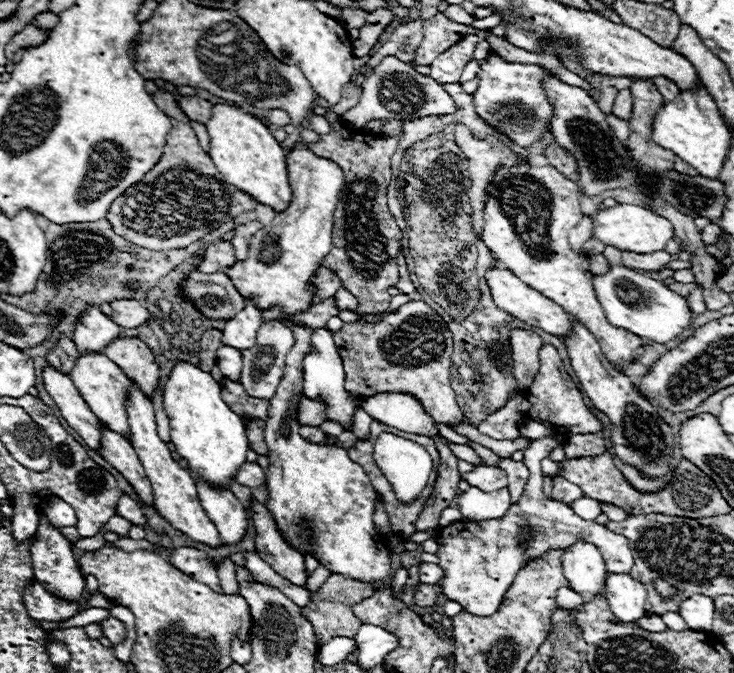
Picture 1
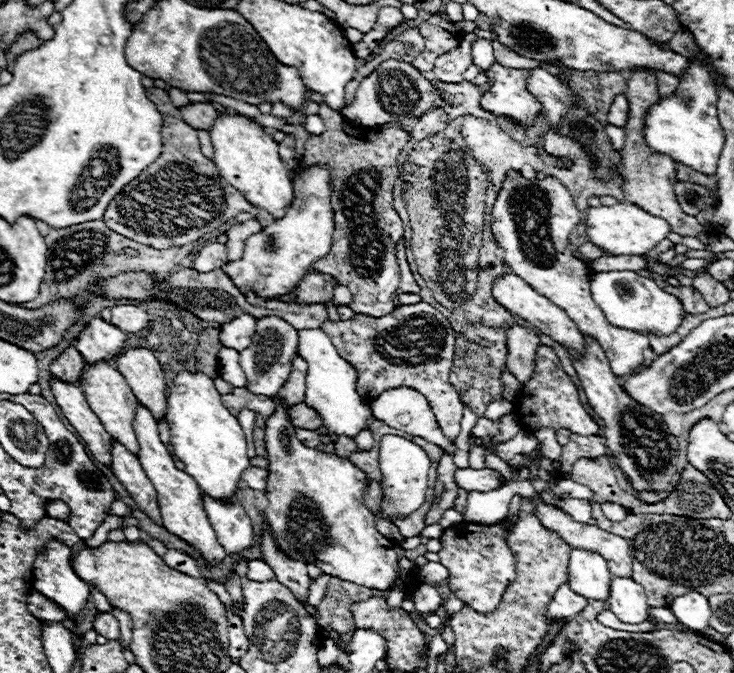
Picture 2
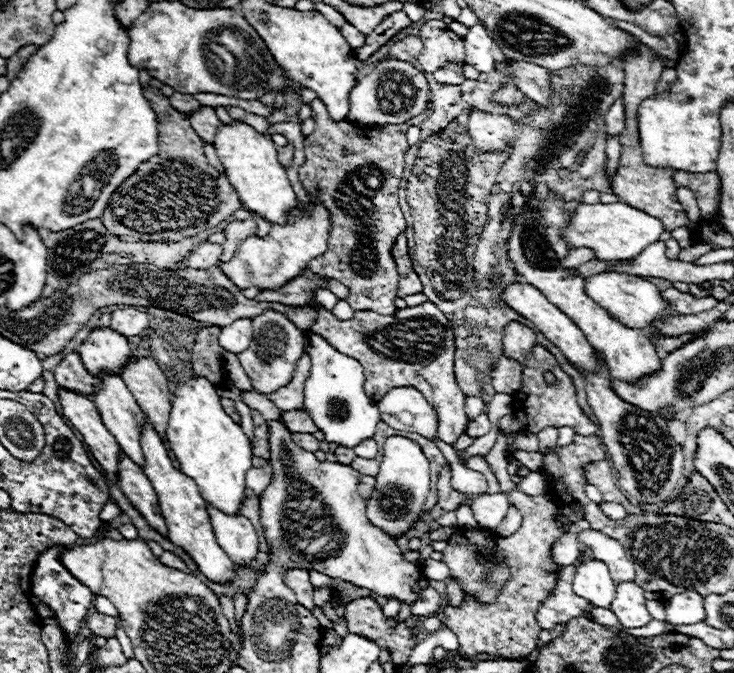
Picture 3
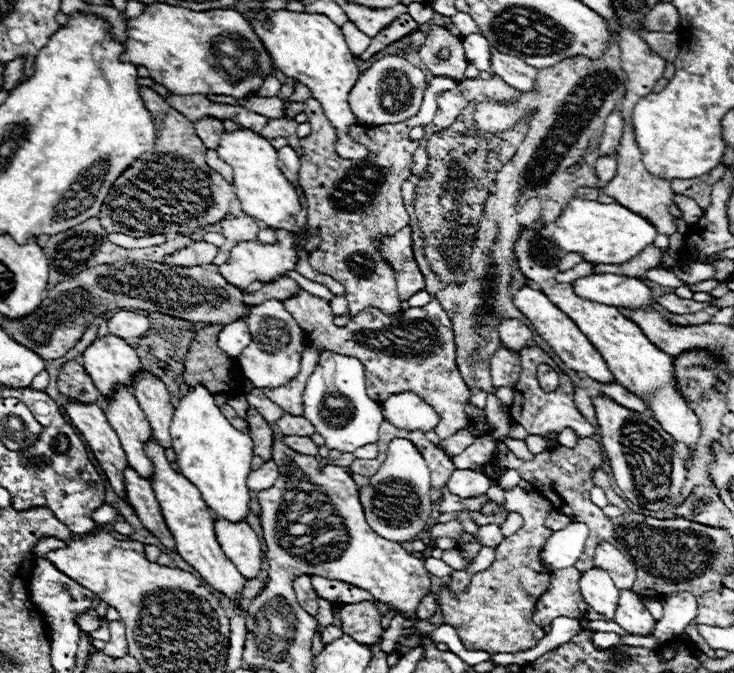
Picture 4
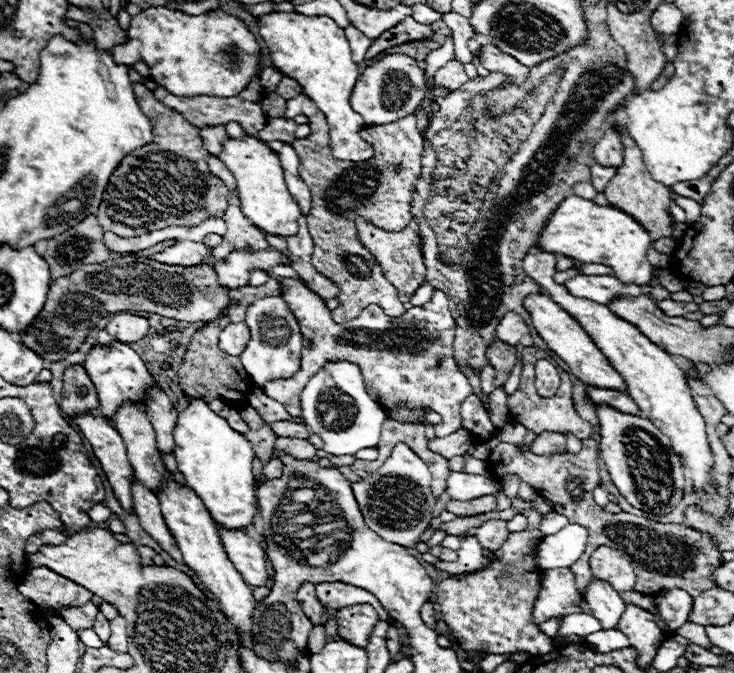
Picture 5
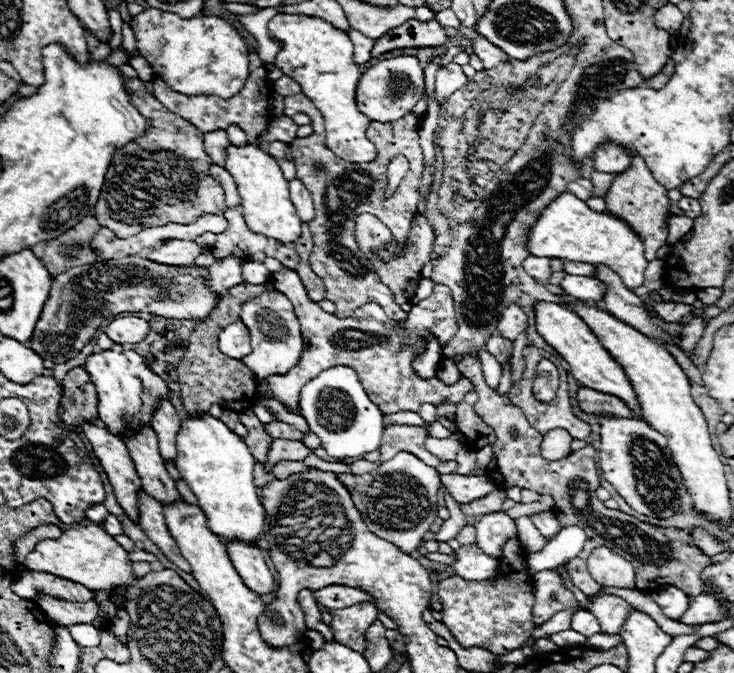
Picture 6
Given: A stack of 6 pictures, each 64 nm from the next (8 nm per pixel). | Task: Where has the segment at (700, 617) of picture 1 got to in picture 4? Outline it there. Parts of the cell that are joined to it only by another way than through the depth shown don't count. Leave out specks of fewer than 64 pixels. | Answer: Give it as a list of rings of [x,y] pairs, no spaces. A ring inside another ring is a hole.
[[[674,592],[668,598],[662,598],[662,620],[656,622],[656,634],[652,638],[644,638],[640,644],[648,648],[658,648],[658,644],[674,640],[682,634],[682,630],[696,618],[698,604],[696,596],[688,592]]]

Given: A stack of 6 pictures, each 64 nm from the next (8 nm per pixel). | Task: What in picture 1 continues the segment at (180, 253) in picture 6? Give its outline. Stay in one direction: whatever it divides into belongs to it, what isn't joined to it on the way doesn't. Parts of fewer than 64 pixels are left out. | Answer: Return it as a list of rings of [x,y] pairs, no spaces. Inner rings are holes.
[[[216,242],[210,244],[204,252],[204,258],[198,266],[198,272],[204,274],[212,274],[212,272],[224,272],[228,266],[232,266],[236,262],[234,258],[234,250],[230,242]]]

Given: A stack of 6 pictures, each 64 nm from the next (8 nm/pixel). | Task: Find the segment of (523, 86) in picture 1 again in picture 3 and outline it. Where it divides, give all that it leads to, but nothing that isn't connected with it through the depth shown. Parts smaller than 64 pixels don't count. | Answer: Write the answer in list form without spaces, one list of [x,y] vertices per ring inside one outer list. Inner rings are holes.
[[[506,80],[506,88],[498,90],[498,92],[492,96],[492,100],[494,100],[494,102],[500,102],[500,104],[512,106],[512,104],[522,104],[524,94],[520,94],[520,92],[516,90],[516,86],[512,86],[512,82]]]

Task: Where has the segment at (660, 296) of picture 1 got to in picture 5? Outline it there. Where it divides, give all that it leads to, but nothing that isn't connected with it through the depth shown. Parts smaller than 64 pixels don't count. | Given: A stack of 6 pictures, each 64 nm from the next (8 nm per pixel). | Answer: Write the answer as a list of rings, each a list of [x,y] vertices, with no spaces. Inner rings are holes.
[[[574,276],[564,282],[570,294],[576,298],[586,298],[592,302],[608,304],[616,296],[641,296],[642,286],[624,286],[618,278],[614,276]]]

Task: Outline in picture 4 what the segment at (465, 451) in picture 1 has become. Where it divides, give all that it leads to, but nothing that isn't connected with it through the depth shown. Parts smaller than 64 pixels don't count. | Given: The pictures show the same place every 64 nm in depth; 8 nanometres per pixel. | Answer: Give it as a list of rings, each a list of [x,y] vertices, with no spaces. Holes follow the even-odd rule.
[[[412,392],[394,394],[380,406],[384,410],[384,420],[400,428],[428,432],[434,430],[436,424],[440,422],[440,416],[432,410],[432,406],[424,404],[424,400],[420,400]]]

